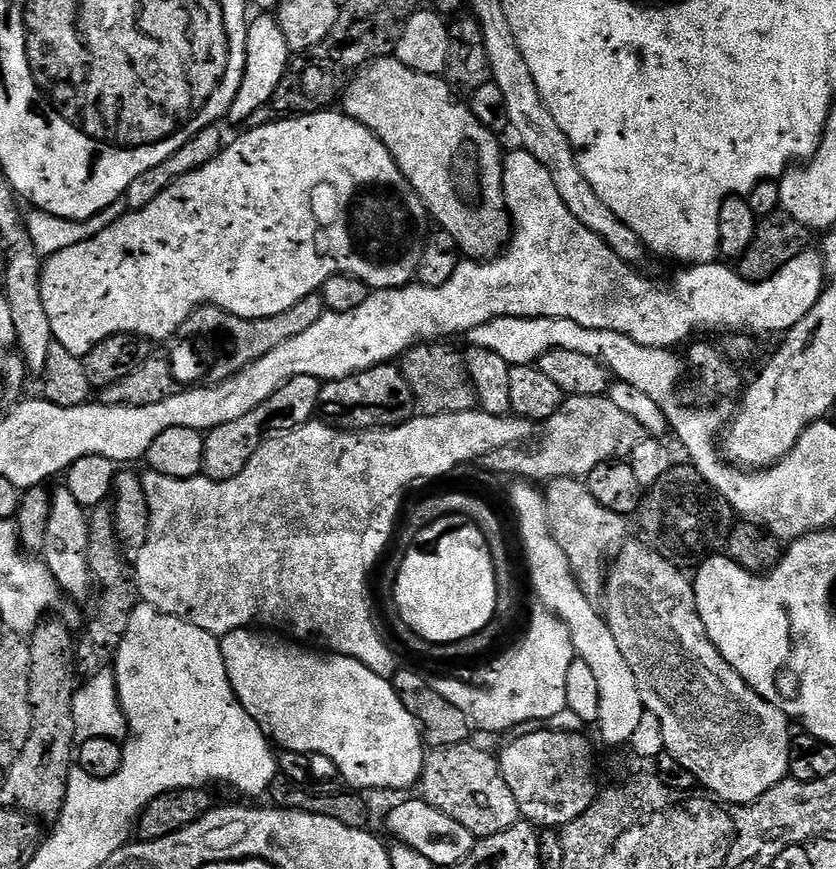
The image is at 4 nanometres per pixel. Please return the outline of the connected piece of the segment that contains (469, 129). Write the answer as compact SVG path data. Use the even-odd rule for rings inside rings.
M377 58L373 60L372 63L366 64L363 68L359 69L359 71L347 81L347 84L342 92L342 100L344 96L342 111L344 115L354 118L354 122L362 122L362 126L369 128L372 133L387 146L390 150L390 154L398 162L398 170L408 179L410 186L418 194L418 198L422 198L424 208L428 211L429 217L431 217L435 223L437 220L437 222L440 223L437 225L439 225L443 231L448 232L450 238L454 238L454 242L460 247L460 251L465 257L483 262L492 259L493 256L499 256L512 235L512 220L508 217L508 207L504 201L504 157L506 152L505 149L500 149L501 137L497 135L497 133L486 130L486 126L482 126L482 122L478 122L478 118L474 118L471 107L469 107L465 101L464 104L460 101L463 99L457 95L452 85L449 84L443 76L418 74L418 70L410 70L410 66L402 66L402 62L398 59Z

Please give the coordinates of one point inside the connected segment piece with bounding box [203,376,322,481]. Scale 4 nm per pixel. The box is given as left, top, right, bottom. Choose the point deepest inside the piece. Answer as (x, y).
(227, 449)

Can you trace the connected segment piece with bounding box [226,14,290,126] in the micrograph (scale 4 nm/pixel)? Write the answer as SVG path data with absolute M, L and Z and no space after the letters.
M260 14L257 20L253 19L248 25L246 34L246 66L242 74L242 82L238 86L238 94L234 94L234 102L230 102L227 123L247 125L250 117L271 104L274 90L278 90L282 78L290 71L288 59L290 59L288 43L275 15Z

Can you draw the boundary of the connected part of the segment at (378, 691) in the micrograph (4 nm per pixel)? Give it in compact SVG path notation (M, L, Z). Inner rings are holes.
M239 628L219 637L219 641L222 658L226 662L226 674L238 702L246 710L246 714L250 714L250 718L258 722L265 736L277 745L281 744L281 749L325 756L344 775L344 780L348 783L345 785L356 790L415 789L419 785L420 776L424 773L426 745L419 722L414 714L410 714L410 710L406 710L406 706L402 706L402 698L398 698L391 680L374 674L374 670L362 666L362 662L349 656L309 650L291 639L281 638L264 630Z

